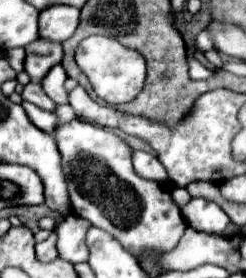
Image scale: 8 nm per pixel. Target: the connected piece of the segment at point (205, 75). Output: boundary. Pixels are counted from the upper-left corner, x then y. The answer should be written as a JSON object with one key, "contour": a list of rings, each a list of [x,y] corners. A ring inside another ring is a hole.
{"contour":[[[187,45],[187,59],[189,59],[189,75],[193,77],[194,80],[209,79],[209,77],[214,74],[213,71],[205,69],[201,63],[197,63],[197,61],[193,59],[193,55],[189,53],[189,45]]]}

